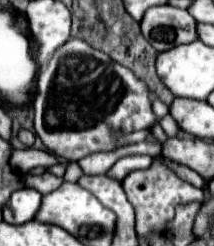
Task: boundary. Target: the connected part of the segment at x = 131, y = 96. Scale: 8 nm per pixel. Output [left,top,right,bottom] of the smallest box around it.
[34,39,156,161]

